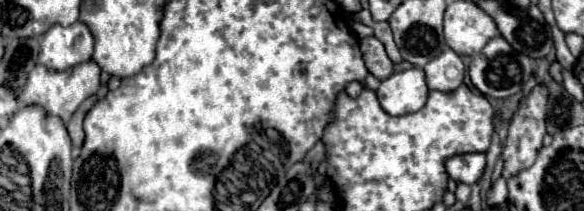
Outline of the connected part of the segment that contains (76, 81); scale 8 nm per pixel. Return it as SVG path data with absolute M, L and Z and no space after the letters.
M93 60L81 62L81 64L77 64L73 68L67 68L67 70L61 70L61 72L53 72L49 68L45 68L43 64L37 64L31 70L29 80L23 86L23 90L21 90L21 102L25 106L27 104L39 104L49 114L59 116L63 122L69 122L73 112L79 108L79 104L85 98L89 98L89 96L93 96L97 92L97 88L99 88L99 74L101 74L101 68Z

